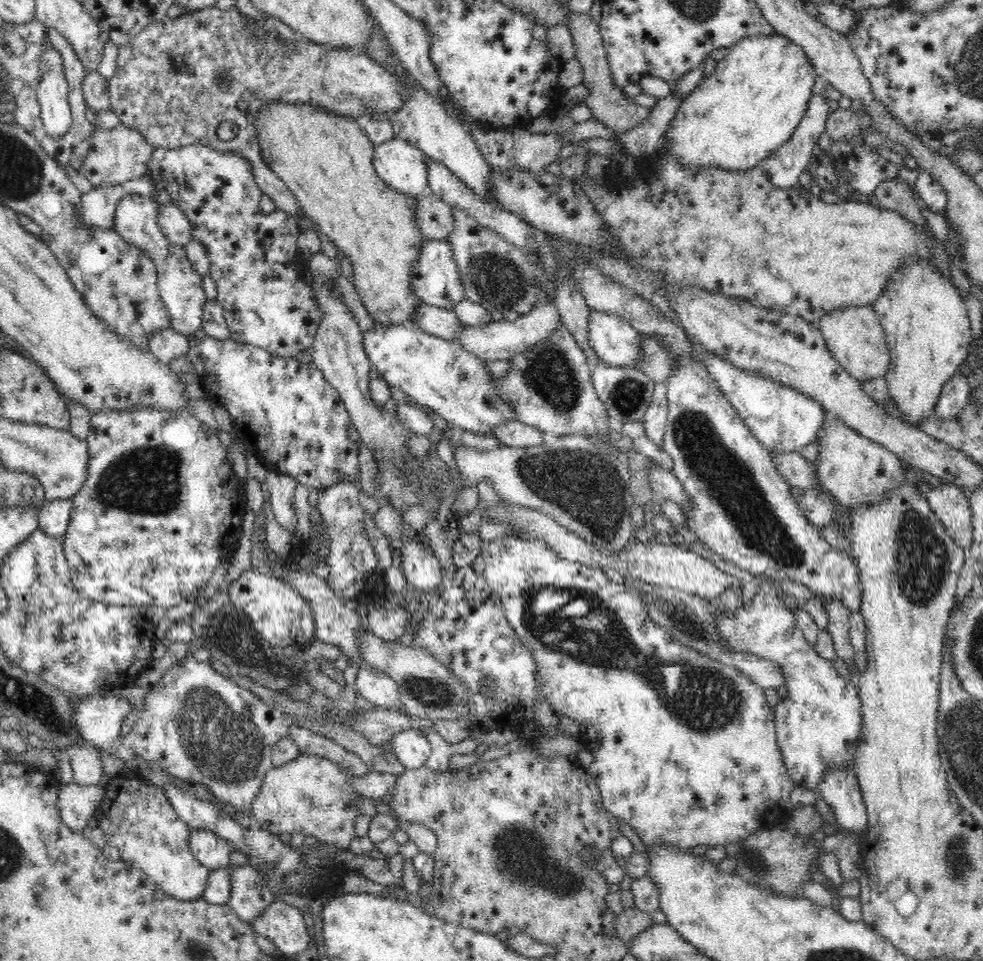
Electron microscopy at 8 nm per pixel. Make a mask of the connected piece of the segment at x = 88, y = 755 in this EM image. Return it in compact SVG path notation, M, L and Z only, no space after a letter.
M94 746L71 747L63 752L74 770L74 782L84 786L98 785L104 774L100 752Z

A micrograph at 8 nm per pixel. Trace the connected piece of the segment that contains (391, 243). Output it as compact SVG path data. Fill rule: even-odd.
M272 100L260 108L258 120L254 122L260 140L262 158L266 166L286 186L298 201L303 215L313 219L320 233L328 236L352 263L352 282L364 307L380 324L416 325L415 316L423 304L416 297L412 286L413 269L420 259L421 247L428 240L414 221L418 196L408 195L392 189L382 180L373 165L375 144L368 139L362 127L353 117L313 108L309 104L284 104Z

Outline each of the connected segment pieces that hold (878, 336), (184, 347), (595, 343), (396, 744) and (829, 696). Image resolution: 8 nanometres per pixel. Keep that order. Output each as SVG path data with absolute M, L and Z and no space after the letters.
M872 305L842 308L825 314L818 322L832 356L848 374L860 382L886 378L886 372L890 370L890 362L892 362L884 327L874 310Z
M174 329L158 330L148 338L150 339L148 348L158 358L160 365L168 367L174 358L186 357L190 348L188 338L189 335L179 333Z
M590 311L590 345L601 361L614 367L637 369L642 358L642 345L638 331L628 321L606 314Z
M408 729L396 734L391 744L397 762L402 763L406 770L420 769L431 755L431 745L422 732Z
M762 582L758 585L756 594L752 598L752 601L749 605L743 605L742 599L740 599L739 608L734 613L721 613L716 608L716 633L718 633L718 639L720 643L726 643L730 649L738 651L748 651L752 654L756 654L762 658L767 658L772 662L777 662L782 669L782 672L785 676L785 686L787 687L787 694L785 700L781 699L776 706L773 714L775 715L775 724L776 724L776 737L778 737L778 747L780 748L780 753L782 753L784 764L786 769L788 769L788 775L790 779L793 780L796 786L805 787L809 790L815 791L819 786L819 783L822 781L825 773L829 771L836 771L839 769L852 769L854 770L854 756L856 755L856 750L858 749L858 742L860 739L860 734L863 734L863 709L862 709L862 699L860 699L860 689L858 689L858 684L852 684L848 679L840 676L840 674L834 669L831 661L822 658L818 653L815 647L812 647L808 643L808 639L804 637L804 633L800 630L800 627L797 625L795 619L795 613L790 611L790 608L785 604L783 590L779 586L774 586L770 582Z

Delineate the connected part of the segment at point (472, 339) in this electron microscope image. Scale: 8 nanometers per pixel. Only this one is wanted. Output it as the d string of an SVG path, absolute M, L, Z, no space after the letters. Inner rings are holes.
M552 302L550 304L540 304L532 311L519 317L511 322L509 321L492 321L486 326L470 326L463 324L460 334L454 338L460 345L466 347L466 350L476 355L483 361L510 360L516 354L522 354L524 350L534 348L538 342L546 342L554 332L562 326L560 311Z

